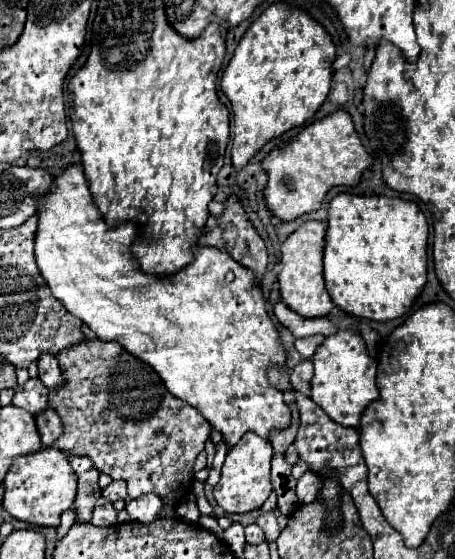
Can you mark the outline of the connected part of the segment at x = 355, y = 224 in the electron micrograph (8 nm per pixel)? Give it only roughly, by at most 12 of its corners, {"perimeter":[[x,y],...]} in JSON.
{"perimeter":[[338,194],[324,278],[374,322],[410,312],[426,284],[416,202]]}

